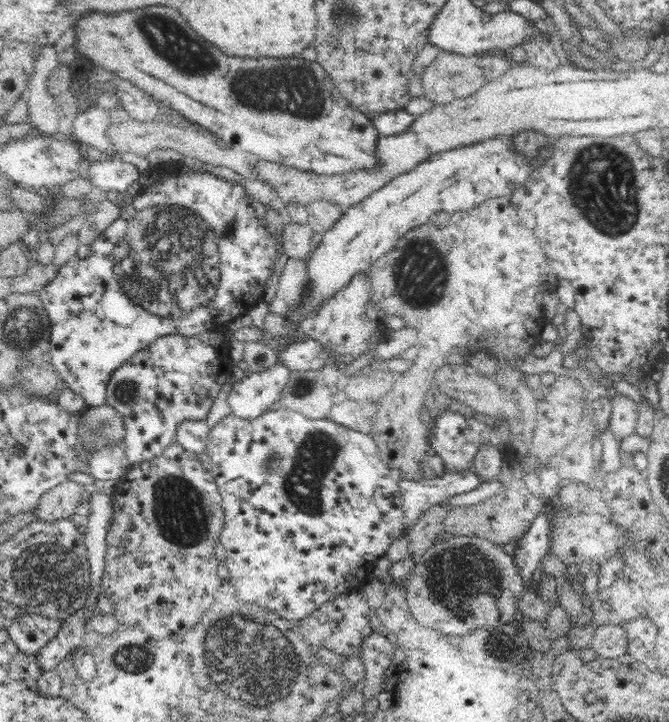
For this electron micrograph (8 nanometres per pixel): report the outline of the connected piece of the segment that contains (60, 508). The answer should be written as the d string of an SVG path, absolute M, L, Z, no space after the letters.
M60 484L58 488L50 489L40 497L40 506L36 508L33 519L50 523L66 519L80 507L76 493Z

